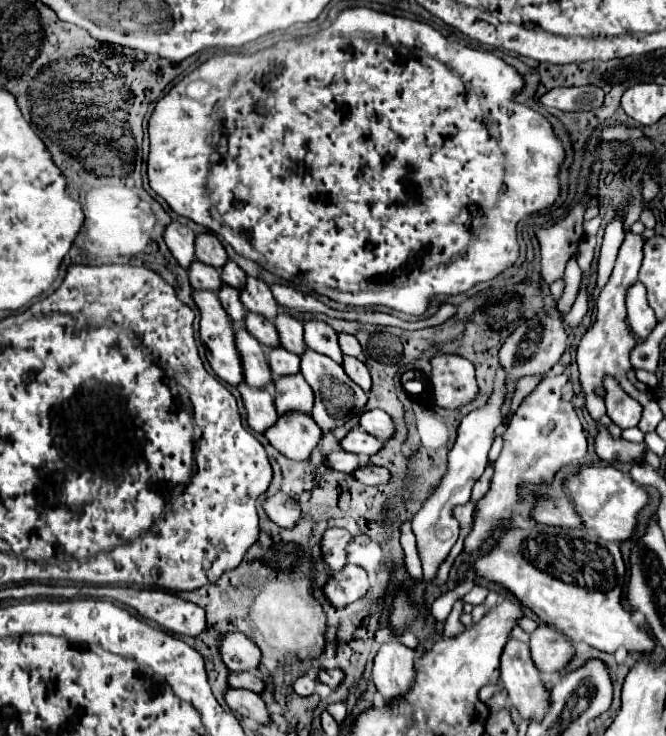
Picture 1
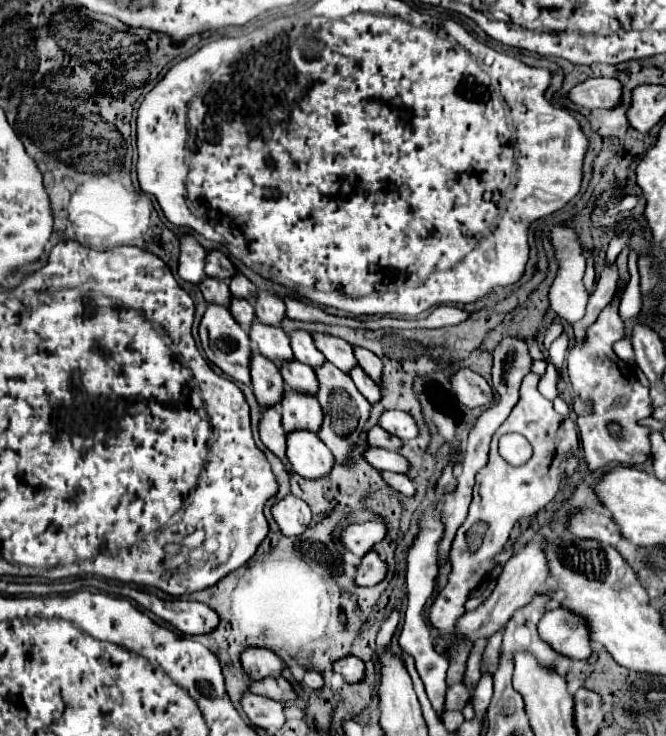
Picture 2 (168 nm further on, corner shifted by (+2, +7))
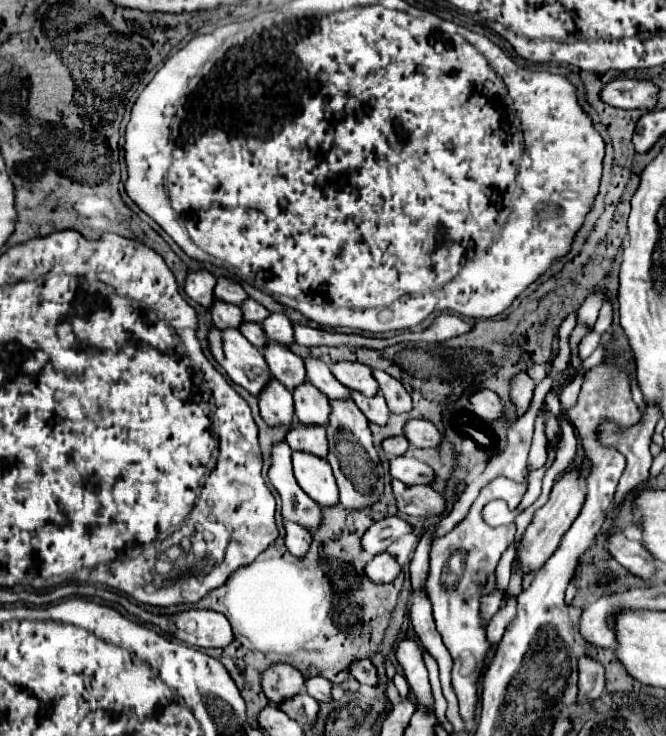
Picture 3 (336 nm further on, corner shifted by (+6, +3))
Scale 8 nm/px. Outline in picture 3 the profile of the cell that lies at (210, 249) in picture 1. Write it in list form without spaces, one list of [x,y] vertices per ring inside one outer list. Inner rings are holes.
[[[219,278],[219,280],[217,280],[217,286],[215,286],[215,298],[221,300],[221,302],[227,302],[227,304],[241,306],[249,296],[247,296],[247,292],[241,288],[239,282],[229,280],[229,278]]]

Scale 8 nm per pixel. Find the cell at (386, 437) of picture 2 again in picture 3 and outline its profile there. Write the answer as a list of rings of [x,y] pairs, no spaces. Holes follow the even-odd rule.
[[[393,436],[383,442],[383,450],[391,456],[405,456],[409,450],[409,440],[405,436]]]

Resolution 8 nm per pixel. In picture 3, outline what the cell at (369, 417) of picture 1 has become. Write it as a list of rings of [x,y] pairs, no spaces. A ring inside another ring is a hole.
[[[409,420],[405,424],[405,436],[417,448],[437,448],[443,442],[443,434],[429,420]]]

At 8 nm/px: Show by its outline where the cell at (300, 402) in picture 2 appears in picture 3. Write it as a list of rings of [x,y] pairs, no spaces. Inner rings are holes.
[[[293,422],[289,434],[287,434],[287,444],[291,450],[299,452],[309,452],[319,458],[327,458],[327,434],[325,428],[319,426],[299,426],[299,422]]]

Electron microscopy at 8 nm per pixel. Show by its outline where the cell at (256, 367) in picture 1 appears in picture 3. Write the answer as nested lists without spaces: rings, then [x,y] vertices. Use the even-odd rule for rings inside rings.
[[[271,380],[267,390],[261,392],[259,396],[259,408],[261,416],[269,426],[279,426],[279,424],[291,424],[293,422],[293,396],[279,380]]]

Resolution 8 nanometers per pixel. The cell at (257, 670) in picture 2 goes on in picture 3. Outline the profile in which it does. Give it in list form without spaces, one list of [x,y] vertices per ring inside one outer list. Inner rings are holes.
[[[289,664],[271,666],[263,674],[261,684],[263,684],[263,692],[271,704],[281,704],[305,690],[303,674]]]

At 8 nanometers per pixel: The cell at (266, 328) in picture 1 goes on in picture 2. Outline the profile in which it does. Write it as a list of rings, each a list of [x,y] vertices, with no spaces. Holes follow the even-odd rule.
[[[255,320],[249,328],[249,338],[259,354],[273,362],[293,360],[293,352],[289,346],[289,336],[281,326],[263,326],[259,320]]]

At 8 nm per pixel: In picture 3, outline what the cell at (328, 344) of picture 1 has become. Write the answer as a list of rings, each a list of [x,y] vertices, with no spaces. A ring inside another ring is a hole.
[[[337,362],[331,366],[331,372],[335,374],[335,378],[345,384],[347,388],[359,390],[363,396],[375,396],[379,392],[379,384],[373,378],[373,370],[363,366],[363,364],[355,364],[355,362]]]

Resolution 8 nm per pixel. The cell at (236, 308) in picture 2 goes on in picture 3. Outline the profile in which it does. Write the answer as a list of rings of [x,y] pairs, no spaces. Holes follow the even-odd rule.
[[[243,322],[243,326],[239,326],[239,332],[257,348],[263,348],[269,340],[267,336],[263,334],[263,328],[261,324],[253,324],[253,322]]]

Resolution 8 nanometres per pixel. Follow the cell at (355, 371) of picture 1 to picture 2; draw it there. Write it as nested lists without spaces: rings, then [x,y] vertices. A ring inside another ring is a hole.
[[[355,366],[355,370],[351,370],[349,376],[353,378],[357,390],[359,390],[371,404],[377,402],[377,400],[381,398],[381,390],[379,390],[379,386],[377,386],[371,378],[367,378],[367,374],[363,374],[363,368],[361,368],[361,366]]]

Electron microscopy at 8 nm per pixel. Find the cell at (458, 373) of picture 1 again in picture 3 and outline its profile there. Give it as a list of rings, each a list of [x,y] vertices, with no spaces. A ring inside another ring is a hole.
[[[481,390],[471,396],[473,412],[483,420],[497,420],[503,416],[503,404],[501,398],[491,390]]]

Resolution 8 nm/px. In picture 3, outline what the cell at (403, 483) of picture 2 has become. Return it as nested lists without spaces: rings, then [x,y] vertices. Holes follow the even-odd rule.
[[[393,480],[393,492],[397,498],[399,512],[417,518],[441,516],[445,512],[445,496],[435,492],[431,486],[405,486],[399,480]]]

